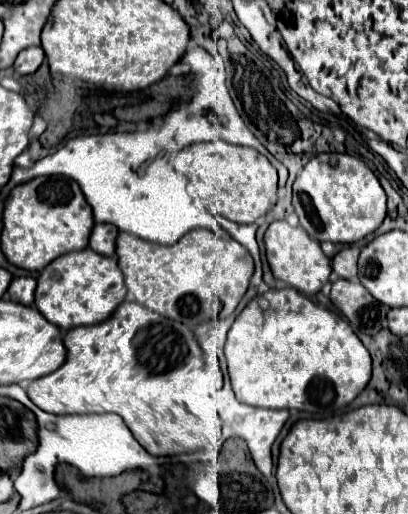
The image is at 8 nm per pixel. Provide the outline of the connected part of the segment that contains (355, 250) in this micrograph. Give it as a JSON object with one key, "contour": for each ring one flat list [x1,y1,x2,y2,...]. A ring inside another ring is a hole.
{"contour":[[344,246,334,258,332,258,332,270,344,278,344,280,356,280,356,260,358,260,360,248,358,246]]}

